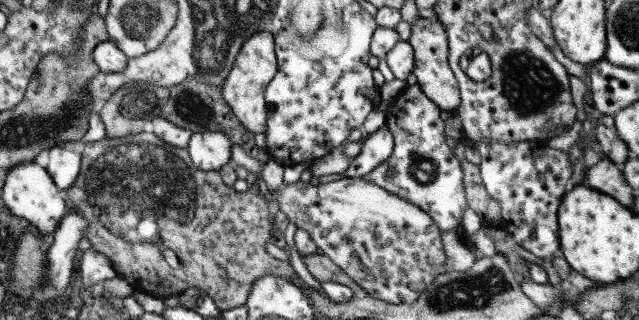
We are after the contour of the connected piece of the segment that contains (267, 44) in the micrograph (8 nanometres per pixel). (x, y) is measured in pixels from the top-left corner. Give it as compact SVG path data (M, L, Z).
M265 30L253 33L239 48L229 74L219 86L225 103L239 123L252 135L265 131L264 90L275 76L277 69L274 41L270 32Z

